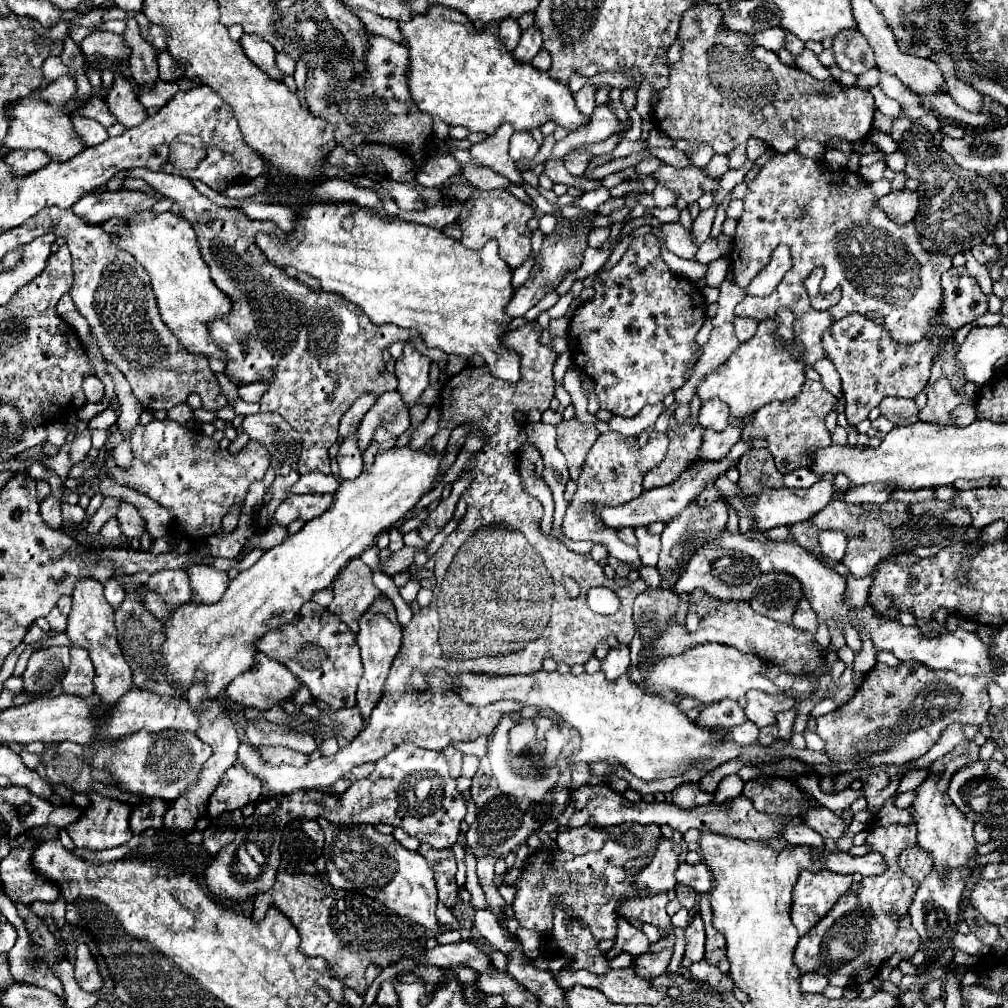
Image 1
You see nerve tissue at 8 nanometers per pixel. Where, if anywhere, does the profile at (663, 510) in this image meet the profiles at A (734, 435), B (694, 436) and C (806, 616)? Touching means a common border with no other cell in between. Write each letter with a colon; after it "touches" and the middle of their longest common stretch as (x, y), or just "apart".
A: touches (724, 455)
B: touches (670, 483)
C: apart

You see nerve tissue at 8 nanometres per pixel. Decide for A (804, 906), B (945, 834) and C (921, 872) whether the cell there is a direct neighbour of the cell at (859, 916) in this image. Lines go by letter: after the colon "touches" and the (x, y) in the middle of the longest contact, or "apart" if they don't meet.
A: touches (828, 911)
B: touches (917, 832)
C: touches (902, 852)

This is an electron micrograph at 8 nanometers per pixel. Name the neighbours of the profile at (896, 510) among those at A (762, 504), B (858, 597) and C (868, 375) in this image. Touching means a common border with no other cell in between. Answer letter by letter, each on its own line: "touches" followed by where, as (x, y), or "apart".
A: touches (812, 516)
B: touches (860, 577)
C: apart

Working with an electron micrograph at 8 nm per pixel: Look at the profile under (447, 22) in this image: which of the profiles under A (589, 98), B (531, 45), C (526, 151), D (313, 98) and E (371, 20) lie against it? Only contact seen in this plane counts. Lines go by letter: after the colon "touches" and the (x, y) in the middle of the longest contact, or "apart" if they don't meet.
A: touches (577, 107)
B: touches (519, 60)
C: touches (522, 130)
D: touches (408, 85)
E: touches (402, 33)

